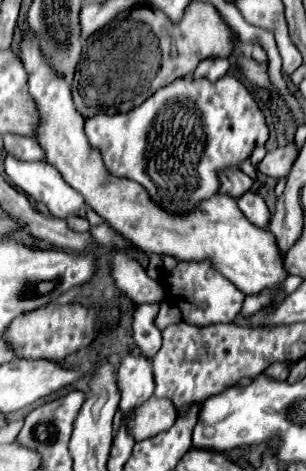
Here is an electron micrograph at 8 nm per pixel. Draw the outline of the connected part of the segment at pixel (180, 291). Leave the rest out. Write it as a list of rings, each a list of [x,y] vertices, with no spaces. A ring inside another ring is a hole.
[[[180,261],[174,271],[164,273],[164,283],[170,295],[178,295],[168,297],[168,301],[180,307],[184,321],[188,321],[190,325],[204,327],[212,323],[230,323],[244,303],[244,293],[236,289],[236,285],[232,285],[226,277],[222,277],[212,265],[208,265],[208,261],[202,263]]]

